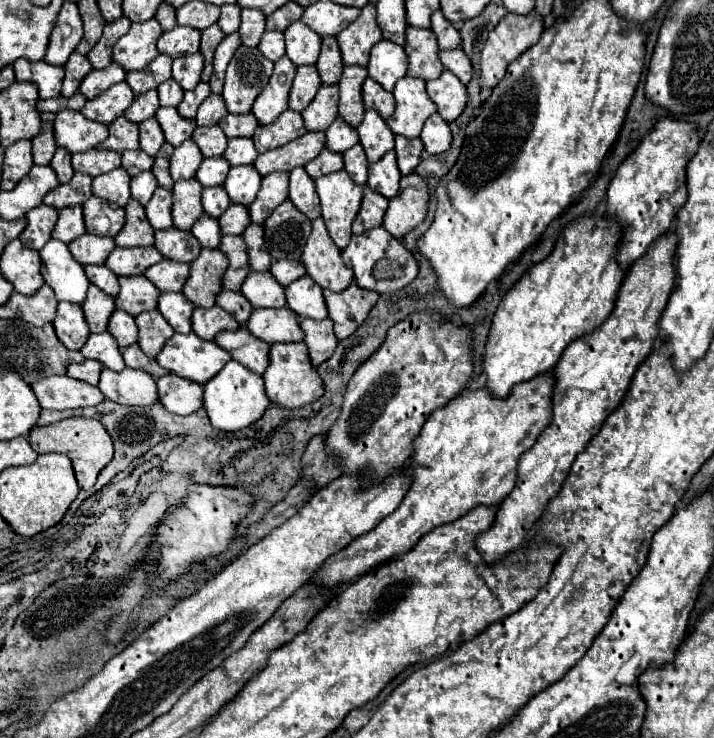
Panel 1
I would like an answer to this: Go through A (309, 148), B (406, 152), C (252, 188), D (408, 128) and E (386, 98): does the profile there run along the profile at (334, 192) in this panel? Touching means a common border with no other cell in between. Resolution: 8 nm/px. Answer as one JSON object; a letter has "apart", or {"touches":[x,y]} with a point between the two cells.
{"A":"apart","B":"apart","C":"apart","D":"apart","E":"apart"}

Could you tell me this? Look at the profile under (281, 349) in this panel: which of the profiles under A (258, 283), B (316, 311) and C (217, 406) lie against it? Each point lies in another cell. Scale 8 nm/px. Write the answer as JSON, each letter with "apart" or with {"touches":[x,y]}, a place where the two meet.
{"A":"apart","B":"apart","C":{"touches":[265,389]}}

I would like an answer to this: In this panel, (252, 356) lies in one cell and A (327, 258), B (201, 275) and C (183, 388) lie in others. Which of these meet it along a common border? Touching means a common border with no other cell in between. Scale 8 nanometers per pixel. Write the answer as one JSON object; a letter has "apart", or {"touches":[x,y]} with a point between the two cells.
{"A":"apart","B":"apart","C":"apart"}

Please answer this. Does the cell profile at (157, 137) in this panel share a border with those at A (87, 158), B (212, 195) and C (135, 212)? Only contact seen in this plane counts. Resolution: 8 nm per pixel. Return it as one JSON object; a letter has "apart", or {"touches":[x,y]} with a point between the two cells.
{"A":"apart","B":"apart","C":"apart"}

